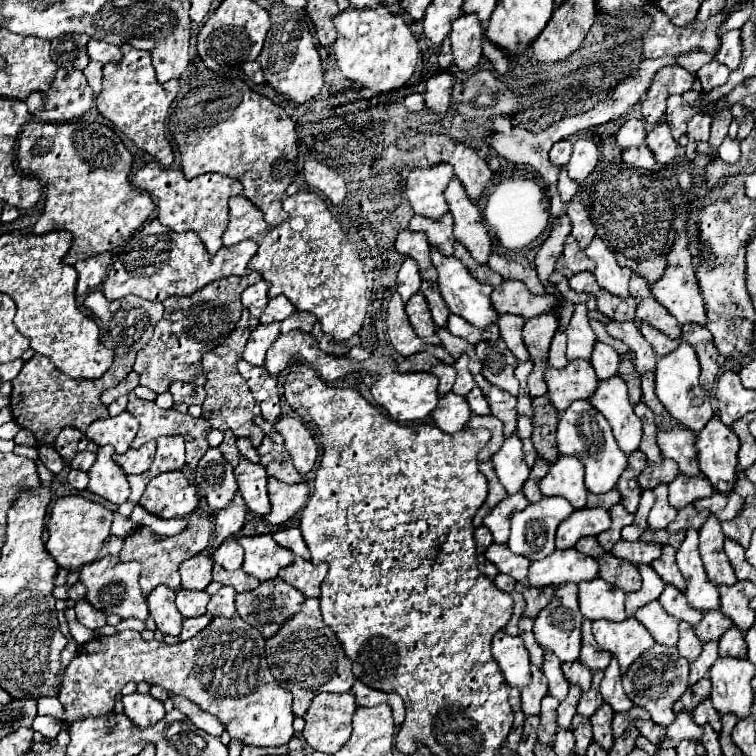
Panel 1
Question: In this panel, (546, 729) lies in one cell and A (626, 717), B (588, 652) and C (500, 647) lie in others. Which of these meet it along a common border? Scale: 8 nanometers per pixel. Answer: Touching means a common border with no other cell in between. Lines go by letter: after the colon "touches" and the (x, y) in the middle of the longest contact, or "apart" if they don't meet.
A: apart
B: apart
C: apart

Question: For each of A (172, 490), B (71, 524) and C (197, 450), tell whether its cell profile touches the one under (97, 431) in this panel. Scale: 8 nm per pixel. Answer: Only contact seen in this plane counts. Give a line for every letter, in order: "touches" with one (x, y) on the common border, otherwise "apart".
A: apart
B: apart
C: touches (138, 425)

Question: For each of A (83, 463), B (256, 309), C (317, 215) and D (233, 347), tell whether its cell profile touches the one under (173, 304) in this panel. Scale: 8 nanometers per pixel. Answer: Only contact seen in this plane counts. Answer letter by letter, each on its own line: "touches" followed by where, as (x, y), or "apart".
A: apart
B: touches (244, 289)
C: touches (257, 271)
D: touches (215, 346)

